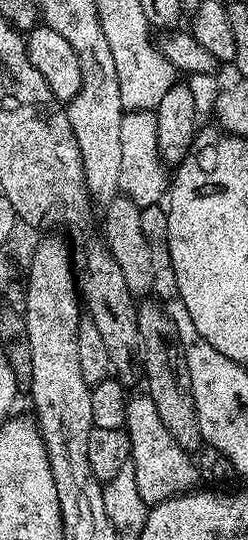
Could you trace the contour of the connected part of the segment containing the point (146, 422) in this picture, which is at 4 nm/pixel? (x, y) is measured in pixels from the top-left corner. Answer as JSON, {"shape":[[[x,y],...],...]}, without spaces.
{"shape":[[[145,392],[132,393],[128,397],[125,429],[131,441],[131,457],[129,461],[135,467],[137,492],[139,493],[138,501],[144,502],[150,508],[159,502],[176,498],[178,494],[194,491],[200,485],[199,469],[195,467],[194,457],[188,451],[183,450],[181,444],[177,444],[177,440],[173,440],[169,428],[165,428],[164,422],[161,421],[161,415],[157,413],[157,404],[153,404],[153,400]]]}

